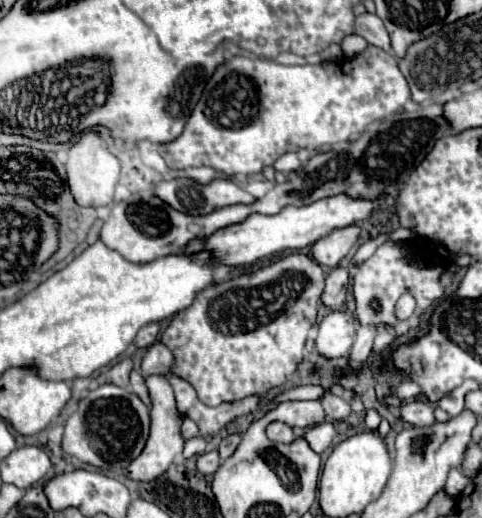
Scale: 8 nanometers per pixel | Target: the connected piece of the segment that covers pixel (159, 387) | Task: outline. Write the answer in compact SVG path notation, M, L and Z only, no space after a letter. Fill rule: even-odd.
M149 376L149 378L145 378L145 384L147 384L147 390L151 396L151 432L149 432L149 440L147 440L147 446L143 448L143 452L125 470L127 478L139 480L139 482L149 482L149 480L155 480L157 476L161 476L161 472L165 472L169 468L173 458L177 454L181 454L183 446L185 446L185 438L181 434L183 416L177 410L175 394L173 394L169 380L165 376Z

